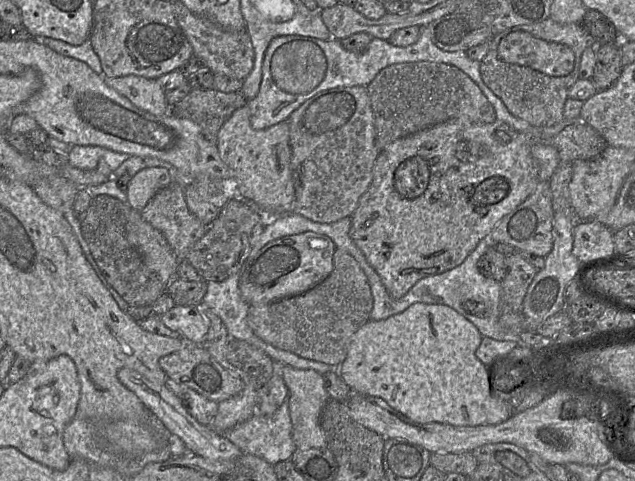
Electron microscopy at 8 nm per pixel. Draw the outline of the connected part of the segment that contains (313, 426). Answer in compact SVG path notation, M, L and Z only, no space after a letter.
M274 361L274 374L280 373L289 390L289 411L292 423L292 439L298 449L327 448L321 427L321 415L331 399L325 389L323 375L312 369L297 369Z

